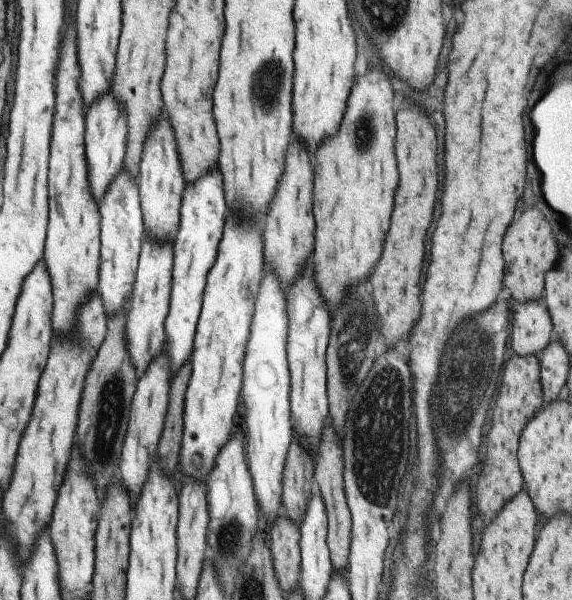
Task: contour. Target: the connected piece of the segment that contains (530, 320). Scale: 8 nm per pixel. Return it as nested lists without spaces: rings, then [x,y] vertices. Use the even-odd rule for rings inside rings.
[[[541,300],[517,303],[514,312],[509,312],[511,350],[521,357],[527,355],[539,356],[539,353],[553,338],[552,322]]]

